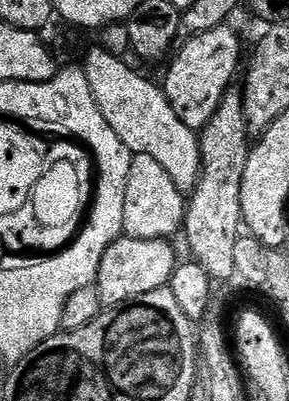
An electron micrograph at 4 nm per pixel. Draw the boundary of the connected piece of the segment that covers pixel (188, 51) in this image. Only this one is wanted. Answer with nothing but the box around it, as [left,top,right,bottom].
[164,25,242,132]

